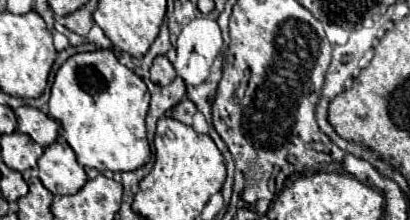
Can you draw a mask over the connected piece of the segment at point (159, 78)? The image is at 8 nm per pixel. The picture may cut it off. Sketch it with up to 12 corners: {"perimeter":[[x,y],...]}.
{"perimeter":[[157,56],[151,80],[159,86],[171,84],[175,68],[167,56]]}

